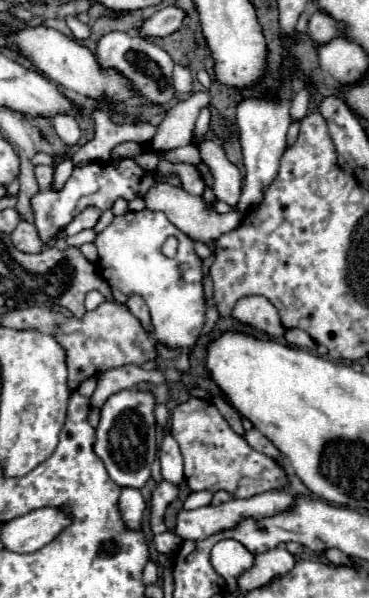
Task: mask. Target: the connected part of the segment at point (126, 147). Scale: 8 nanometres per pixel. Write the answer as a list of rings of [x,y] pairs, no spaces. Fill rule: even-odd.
[[[134,141],[120,143],[120,145],[114,149],[114,153],[112,153],[112,161],[114,161],[114,159],[122,159],[122,157],[136,157],[136,155],[140,155],[140,153],[142,153],[142,147],[140,147],[138,143],[134,143]]]

